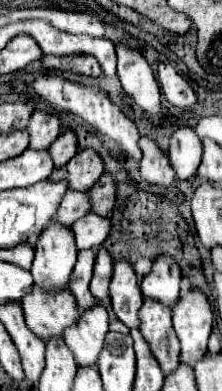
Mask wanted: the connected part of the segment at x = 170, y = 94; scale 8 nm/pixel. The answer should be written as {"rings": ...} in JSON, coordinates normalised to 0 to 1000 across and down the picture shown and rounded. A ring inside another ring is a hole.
{"rings":[[[761,161],[716,166],[707,202],[725,217],[725,238],[779,274],[842,284],[851,274],[869,274],[887,263],[887,248],[878,248],[869,228],[851,223],[851,212]]]}

